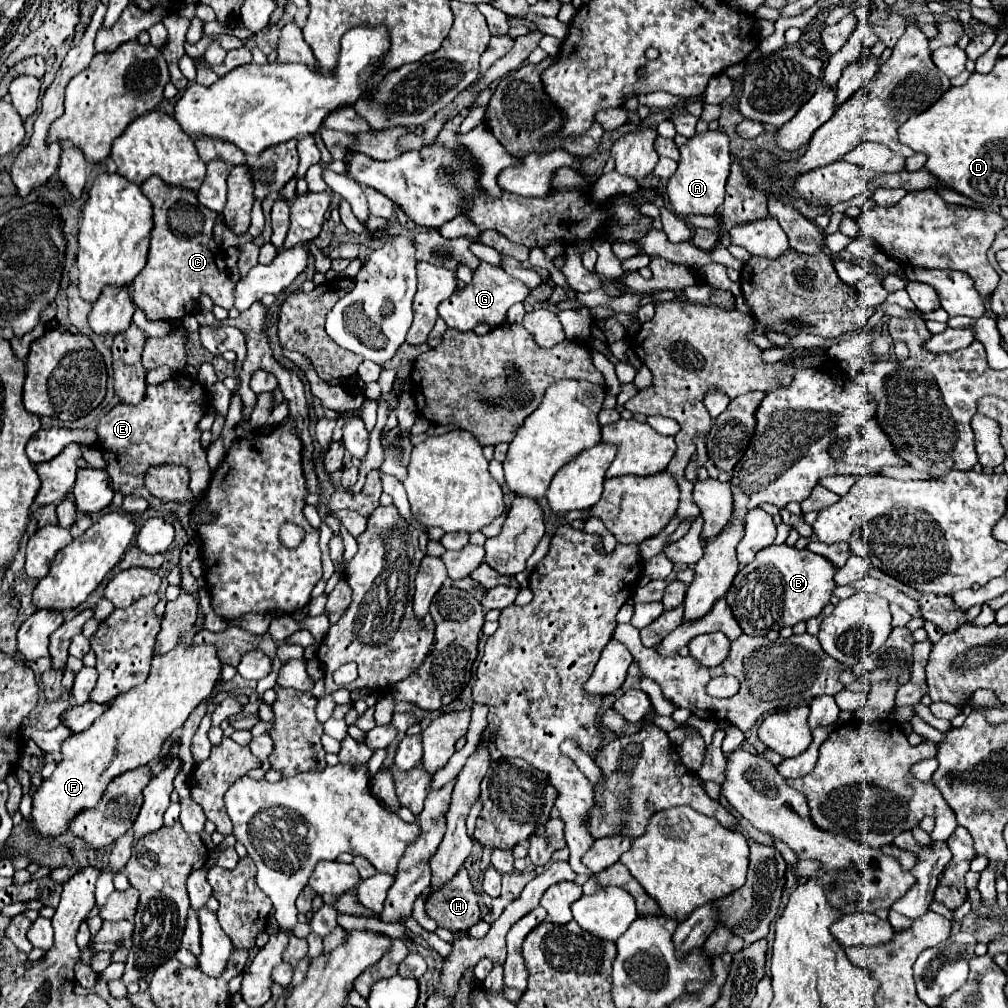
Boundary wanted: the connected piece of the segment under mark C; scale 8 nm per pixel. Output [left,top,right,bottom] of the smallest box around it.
[129,175,235,323]

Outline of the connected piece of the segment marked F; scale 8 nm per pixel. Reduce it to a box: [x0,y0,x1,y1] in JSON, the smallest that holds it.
[31,625,221,837]

